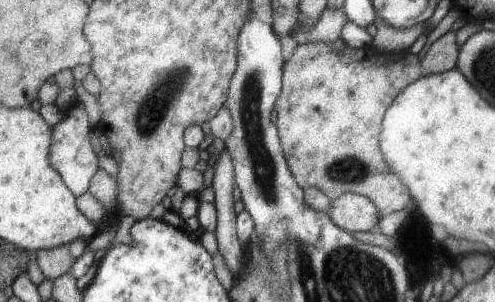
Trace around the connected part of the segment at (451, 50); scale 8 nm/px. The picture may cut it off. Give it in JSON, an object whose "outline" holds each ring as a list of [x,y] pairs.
{"outline":[[[450,31],[429,45],[422,66],[427,74],[443,73],[456,67],[458,58],[457,33]]]}

